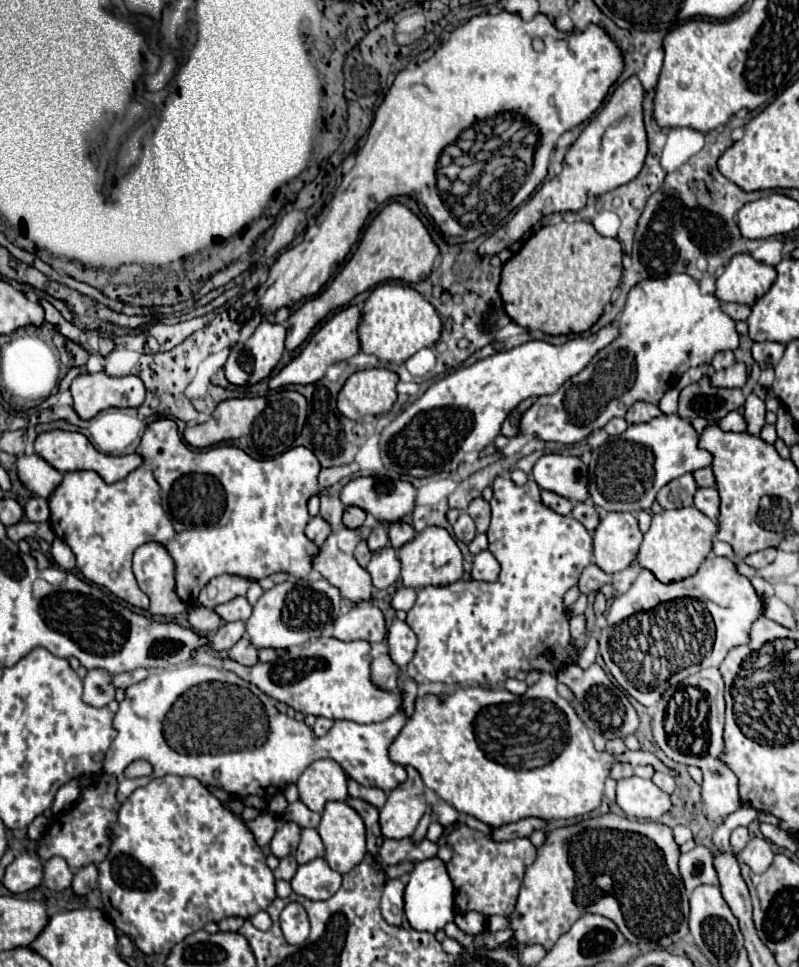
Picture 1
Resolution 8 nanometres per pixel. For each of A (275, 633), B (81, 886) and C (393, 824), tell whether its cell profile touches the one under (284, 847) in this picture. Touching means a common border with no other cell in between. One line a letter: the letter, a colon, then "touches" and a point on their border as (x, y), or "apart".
A: apart
B: apart
C: apart

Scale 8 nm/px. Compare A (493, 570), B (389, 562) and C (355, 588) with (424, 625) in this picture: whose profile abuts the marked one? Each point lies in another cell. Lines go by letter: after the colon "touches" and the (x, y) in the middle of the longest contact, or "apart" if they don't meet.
A: touches (498, 574)
B: apart
C: apart

